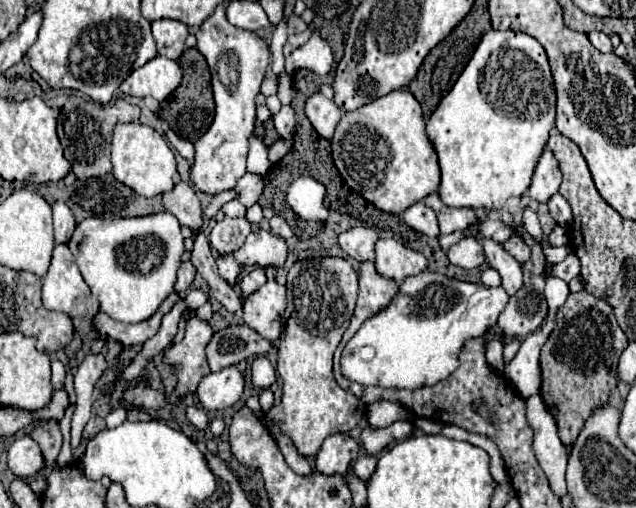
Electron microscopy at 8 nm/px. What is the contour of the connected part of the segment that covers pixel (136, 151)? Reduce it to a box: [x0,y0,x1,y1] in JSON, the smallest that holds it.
[111,122,177,196]

